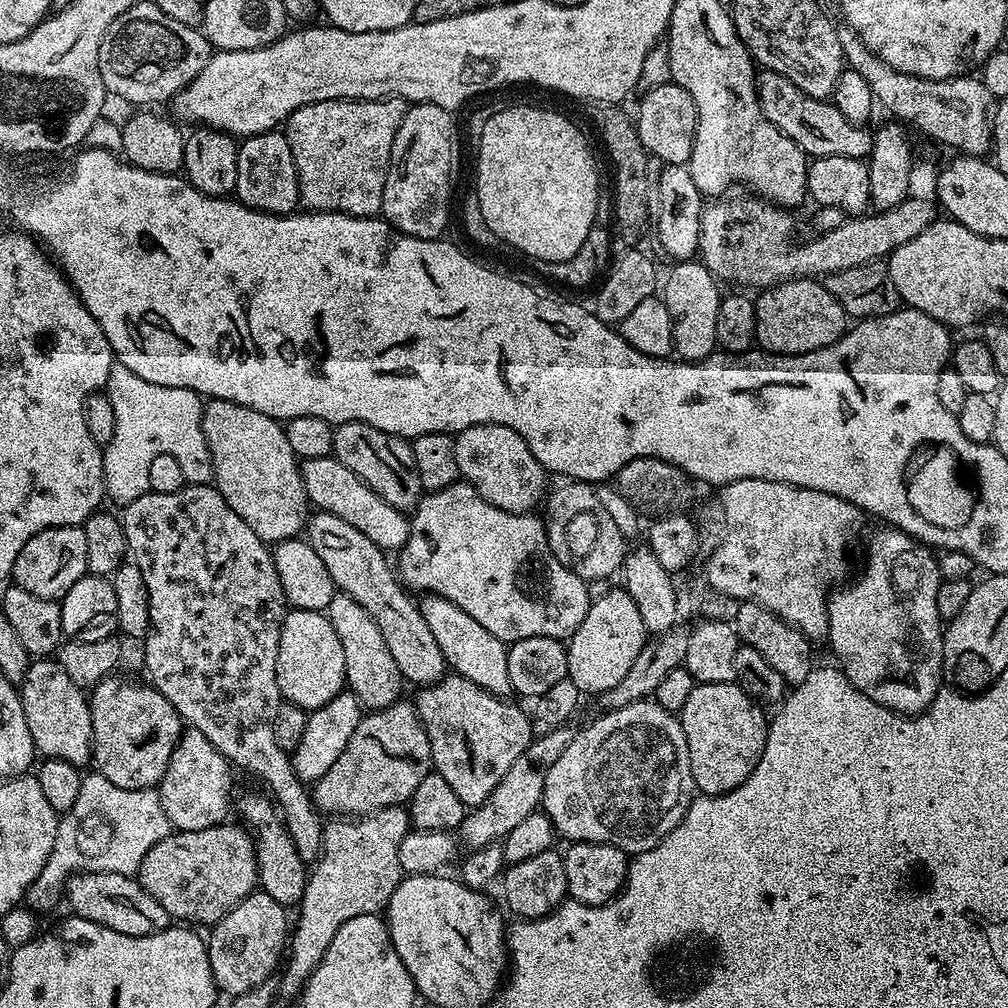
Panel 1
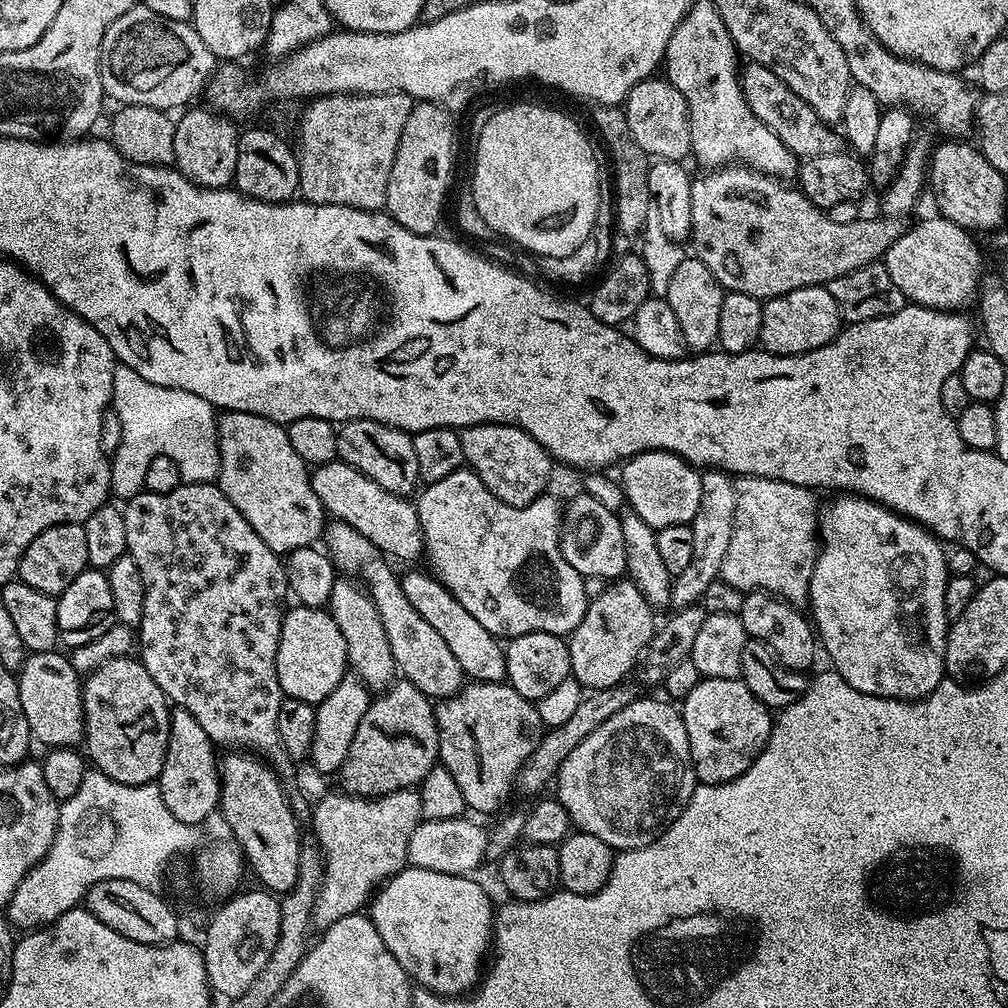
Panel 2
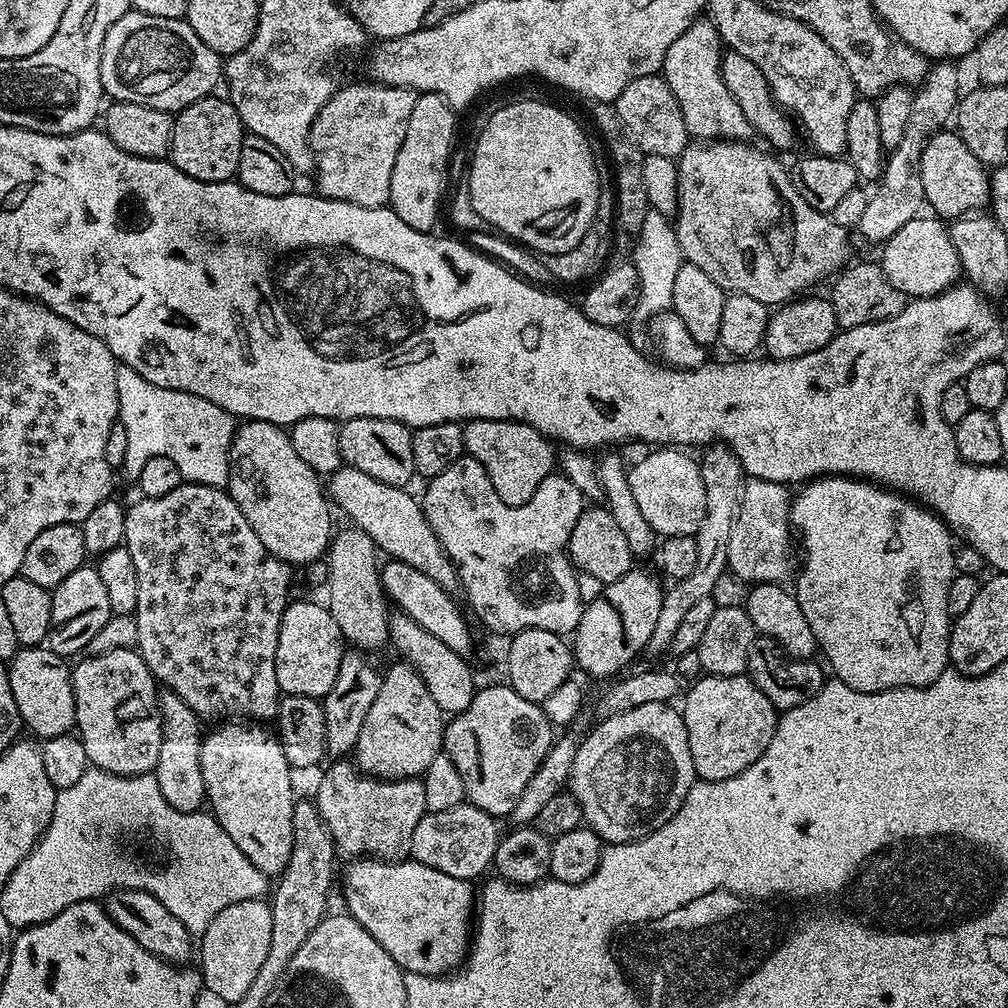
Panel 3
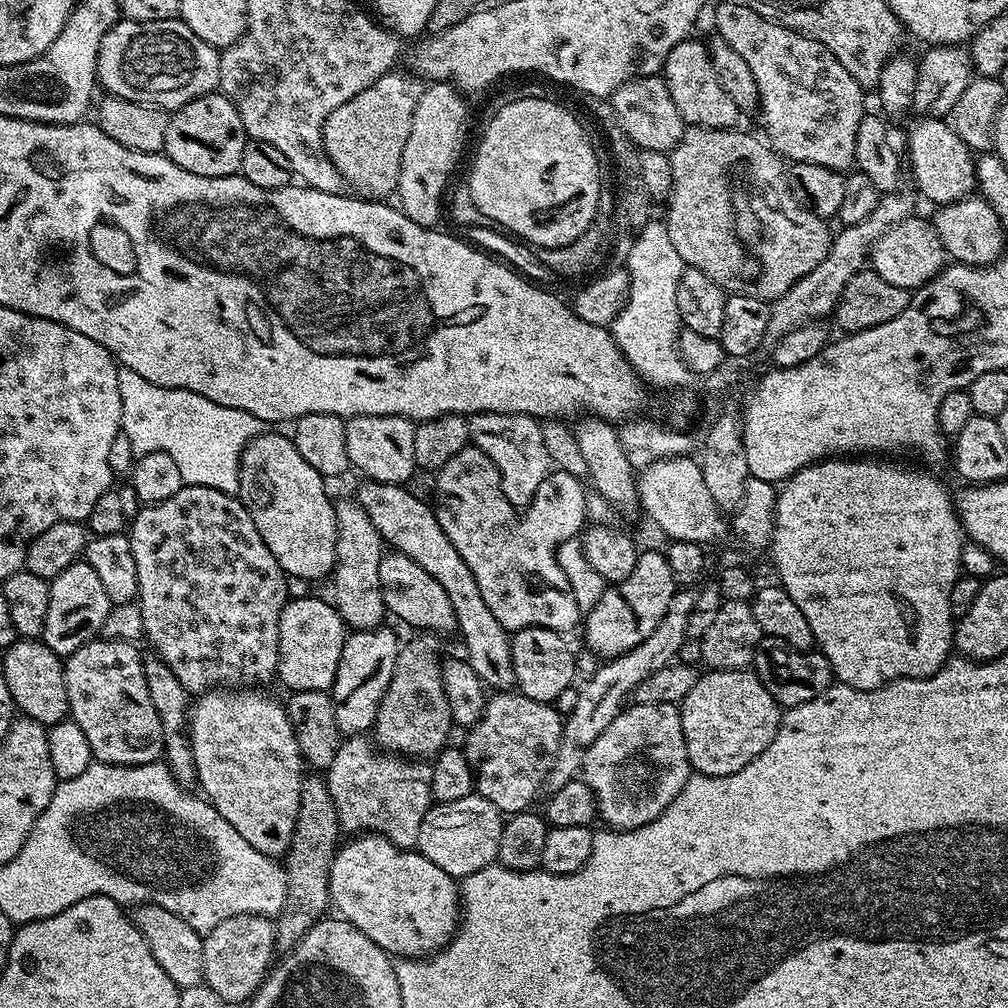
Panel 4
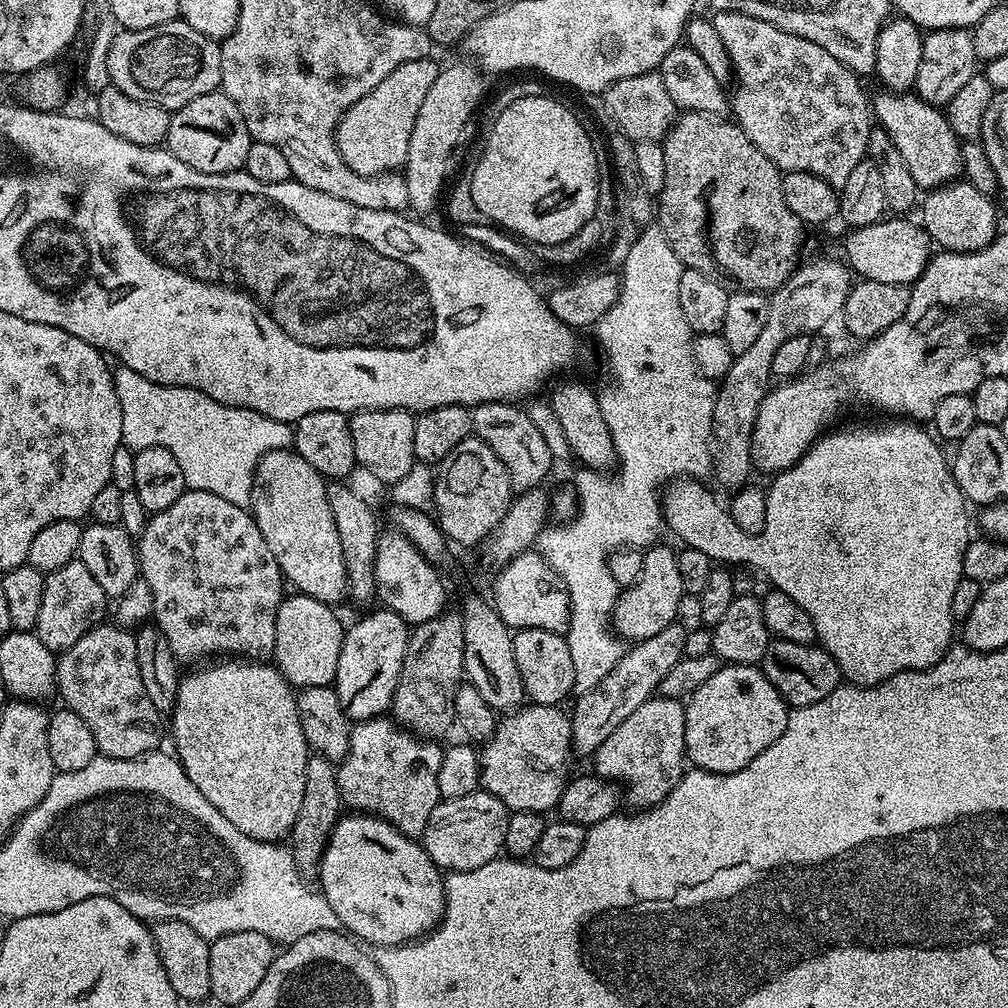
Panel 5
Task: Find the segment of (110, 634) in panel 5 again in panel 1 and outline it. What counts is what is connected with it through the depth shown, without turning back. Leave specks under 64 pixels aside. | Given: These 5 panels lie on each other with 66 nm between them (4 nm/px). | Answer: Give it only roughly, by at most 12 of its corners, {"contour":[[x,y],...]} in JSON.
{"contour":[[109,674],[88,701],[95,771],[155,789],[180,741],[160,691]]}

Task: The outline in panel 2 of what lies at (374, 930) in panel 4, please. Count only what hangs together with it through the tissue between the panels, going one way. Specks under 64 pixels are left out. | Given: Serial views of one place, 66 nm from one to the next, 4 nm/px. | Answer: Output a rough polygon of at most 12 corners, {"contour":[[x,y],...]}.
{"contour":[[406,866],[370,901],[425,992],[482,979],[494,903],[476,878]]}

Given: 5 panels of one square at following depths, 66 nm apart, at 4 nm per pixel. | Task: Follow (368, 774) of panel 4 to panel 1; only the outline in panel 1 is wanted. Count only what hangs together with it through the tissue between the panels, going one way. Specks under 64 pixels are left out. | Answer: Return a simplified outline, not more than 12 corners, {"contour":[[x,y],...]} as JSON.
{"contour":[[407,807],[324,824],[284,977],[303,989],[334,934],[387,909]]}

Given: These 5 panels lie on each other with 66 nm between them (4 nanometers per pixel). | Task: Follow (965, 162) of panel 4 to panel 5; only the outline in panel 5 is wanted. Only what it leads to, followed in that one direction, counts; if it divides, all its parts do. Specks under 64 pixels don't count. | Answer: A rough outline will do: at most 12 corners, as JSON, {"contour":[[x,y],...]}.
{"contour":[[880,90],[875,123],[917,189],[961,175],[961,139],[911,91]]}

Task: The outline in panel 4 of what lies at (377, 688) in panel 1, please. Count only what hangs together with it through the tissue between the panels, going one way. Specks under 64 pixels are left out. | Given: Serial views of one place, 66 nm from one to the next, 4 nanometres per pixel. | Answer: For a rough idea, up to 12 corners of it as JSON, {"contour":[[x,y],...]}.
{"contour":[[355,498],[335,501],[337,614],[361,632],[385,623],[385,542]]}

